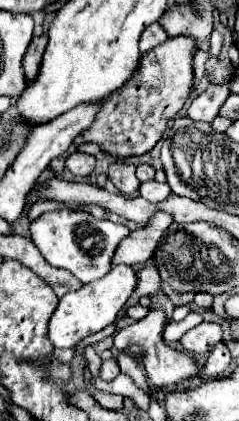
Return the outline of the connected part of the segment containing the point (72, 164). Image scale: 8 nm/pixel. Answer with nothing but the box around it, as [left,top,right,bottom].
[66,153,96,177]

